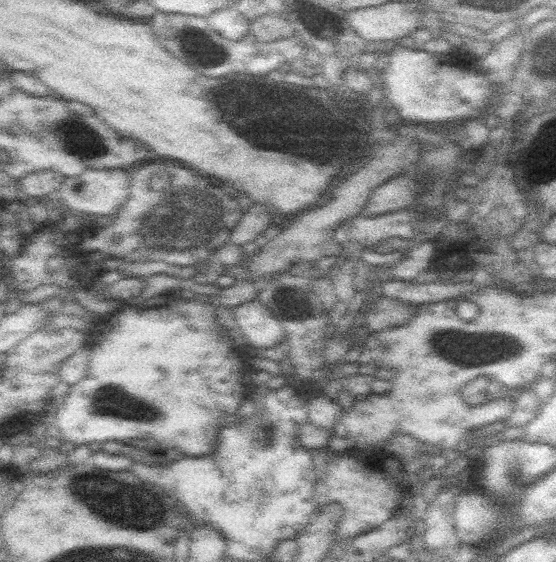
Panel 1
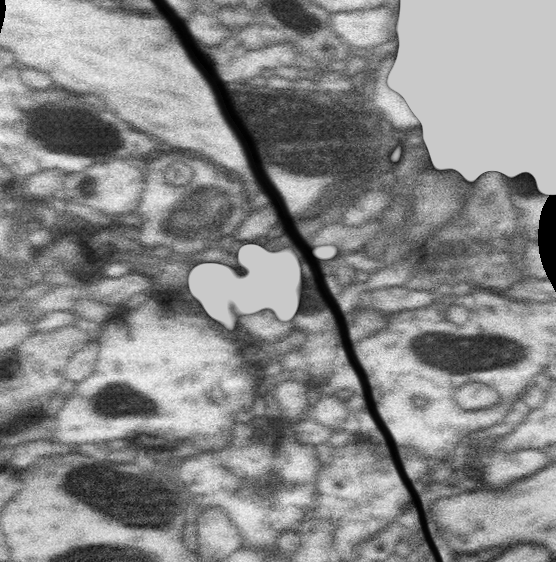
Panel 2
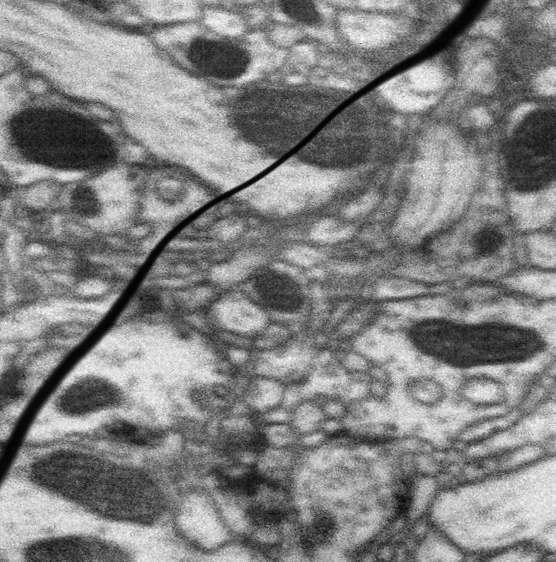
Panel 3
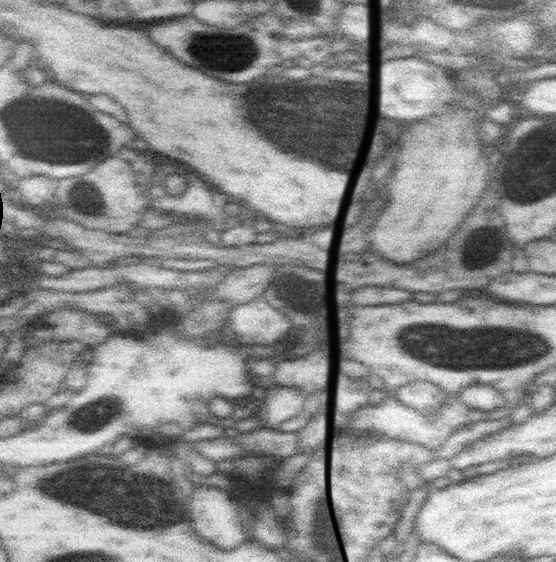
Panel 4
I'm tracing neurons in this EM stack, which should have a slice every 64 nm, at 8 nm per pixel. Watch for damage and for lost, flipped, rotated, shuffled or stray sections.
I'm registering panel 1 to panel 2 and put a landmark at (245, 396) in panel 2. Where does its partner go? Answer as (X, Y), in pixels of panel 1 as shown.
(234, 401)

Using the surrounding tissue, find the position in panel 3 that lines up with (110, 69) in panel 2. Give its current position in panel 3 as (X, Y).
(107, 81)

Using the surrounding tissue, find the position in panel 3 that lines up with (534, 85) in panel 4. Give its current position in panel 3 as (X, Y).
(528, 70)

